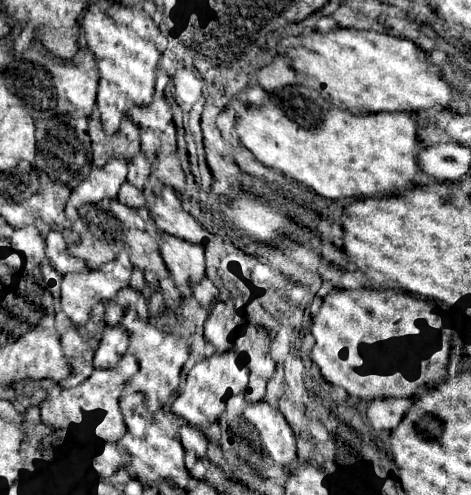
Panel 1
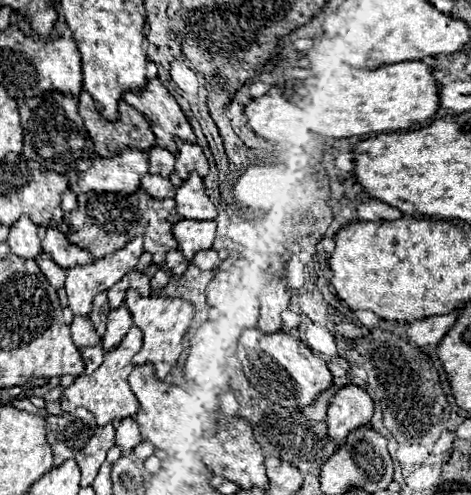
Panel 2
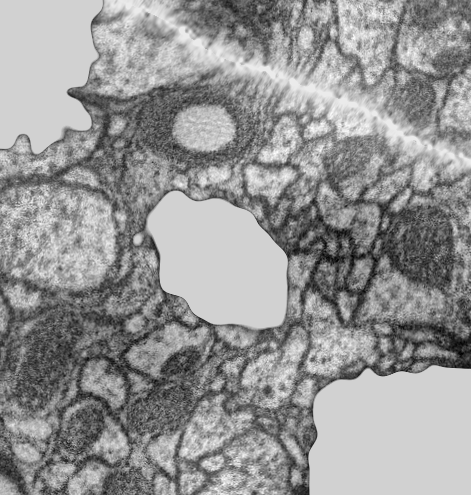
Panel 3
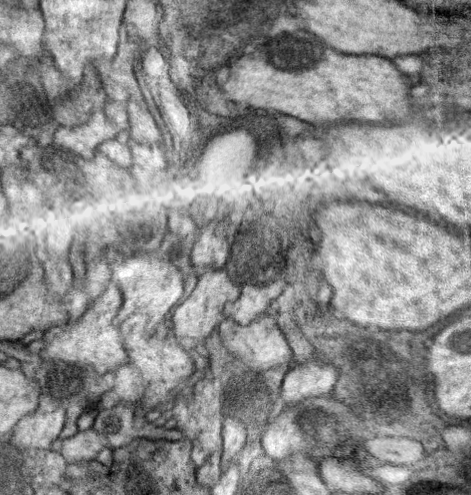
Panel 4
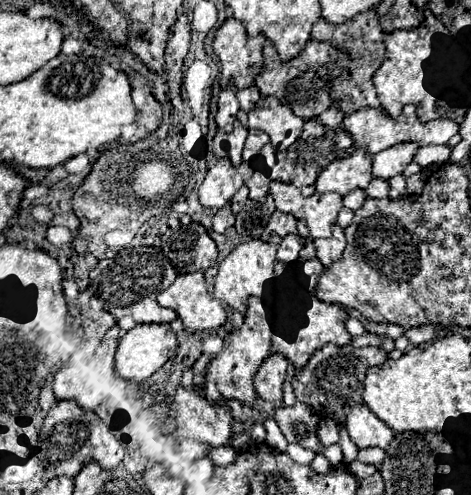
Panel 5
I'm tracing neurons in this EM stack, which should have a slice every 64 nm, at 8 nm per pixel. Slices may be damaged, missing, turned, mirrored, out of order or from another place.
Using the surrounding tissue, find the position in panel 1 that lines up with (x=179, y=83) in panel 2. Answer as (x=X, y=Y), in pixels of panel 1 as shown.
(x=181, y=93)

